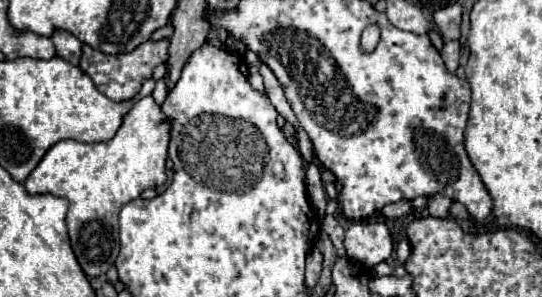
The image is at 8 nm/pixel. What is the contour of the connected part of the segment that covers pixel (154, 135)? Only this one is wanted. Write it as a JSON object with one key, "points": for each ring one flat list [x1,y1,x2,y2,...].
{"points":[[152,95,140,99,134,103,130,113,124,117,124,123,120,131,108,141,108,143,80,143,80,141,60,141,56,143,44,159,38,163,38,167,30,173,30,177,24,181,24,187,30,195,56,195,68,201,68,213,66,213,66,225,70,243,74,249,74,255,88,279,92,277,104,277,108,269,114,265,120,245,118,245,118,213,122,205,130,203,132,199,138,199,146,189,156,189,166,181,164,175,164,163,168,157,168,141,170,141,170,123,166,121,162,109,154,103]]}

